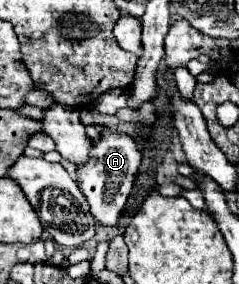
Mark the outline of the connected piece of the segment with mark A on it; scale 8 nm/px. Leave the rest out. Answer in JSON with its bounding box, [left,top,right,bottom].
[76,131,142,227]

